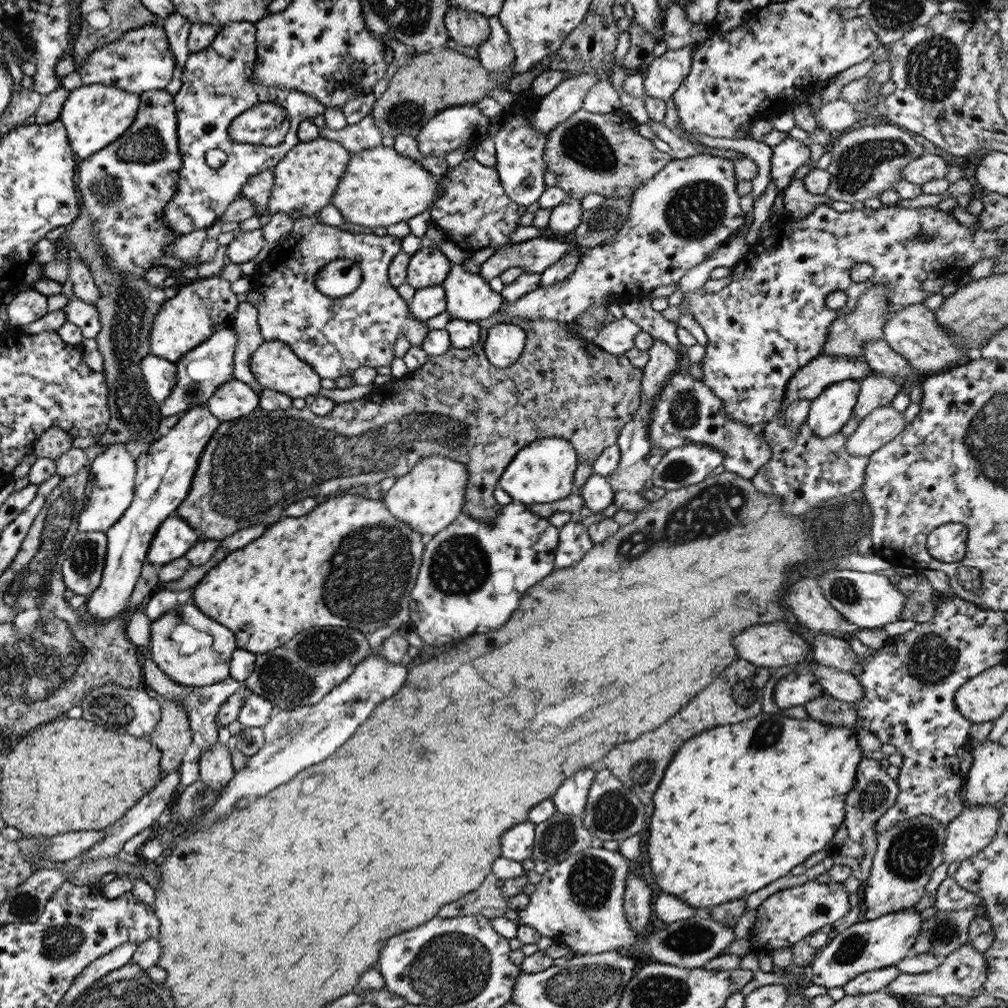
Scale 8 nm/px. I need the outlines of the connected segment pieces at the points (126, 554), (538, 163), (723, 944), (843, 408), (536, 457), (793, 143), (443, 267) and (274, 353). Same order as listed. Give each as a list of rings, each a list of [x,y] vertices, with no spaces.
[[[206,405],[194,406],[179,417],[179,421],[166,435],[156,438],[148,450],[135,454],[137,471],[134,498],[116,524],[105,532],[107,551],[102,578],[98,588],[87,597],[82,608],[83,613],[93,622],[101,623],[118,618],[128,610],[128,600],[144,561],[147,560],[147,550],[155,532],[189,494],[199,458],[220,423]]]
[[[516,93],[515,105],[509,109],[503,109],[499,120],[500,131],[494,136],[496,143],[496,171],[500,177],[501,185],[506,192],[506,196],[512,202],[527,208],[538,202],[540,196],[546,191],[544,184],[544,145],[546,145],[547,134],[538,134],[538,131],[530,128],[531,118],[536,112],[537,103],[531,101],[524,93]]]
[[[588,847],[558,864],[549,865],[541,876],[540,883],[530,895],[526,908],[518,911],[520,924],[535,928],[541,936],[553,938],[555,942],[567,944],[573,955],[602,954],[617,950],[635,958],[644,957],[656,963],[670,964],[686,968],[700,968],[709,960],[724,954],[723,950],[734,940],[734,927],[726,926],[712,920],[709,916],[698,914],[688,920],[680,920],[670,924],[652,923],[648,931],[637,933],[628,922],[624,908],[625,878],[628,872],[628,861],[618,851],[610,851],[604,847]]]
[[[846,379],[827,386],[826,390],[811,401],[807,425],[820,438],[840,433],[853,417],[859,395],[859,380]]]
[[[558,437],[539,438],[521,448],[516,456],[512,457],[510,464],[499,478],[498,486],[503,488],[514,501],[520,501],[525,505],[554,502],[566,498],[574,490],[574,471],[579,461],[576,449],[570,441]]]
[[[788,136],[780,144],[772,147],[771,180],[782,191],[792,180],[792,175],[810,159],[810,148]]]
[[[423,246],[409,257],[406,284],[421,289],[441,285],[450,272],[451,262],[437,246]]]
[[[264,341],[254,351],[250,359],[250,368],[254,378],[264,389],[272,389],[276,392],[294,398],[306,398],[310,394],[318,394],[322,378],[309,365],[306,364],[287,344],[280,341]]]

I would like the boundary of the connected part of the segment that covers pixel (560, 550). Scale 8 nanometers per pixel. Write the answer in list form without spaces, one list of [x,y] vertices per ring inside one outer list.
[[[574,519],[559,529],[558,538],[555,552],[556,569],[572,566],[593,547],[587,527]]]

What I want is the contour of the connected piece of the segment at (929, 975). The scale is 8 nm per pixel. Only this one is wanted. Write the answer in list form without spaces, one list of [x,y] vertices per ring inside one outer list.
[[[970,942],[962,944],[953,953],[943,959],[942,964],[922,974],[900,973],[892,982],[885,986],[885,990],[891,995],[916,996],[919,994],[934,994],[934,996],[946,996],[946,994],[958,994],[970,1000],[974,996],[984,993],[984,983],[987,979],[987,962],[981,952],[978,952]]]

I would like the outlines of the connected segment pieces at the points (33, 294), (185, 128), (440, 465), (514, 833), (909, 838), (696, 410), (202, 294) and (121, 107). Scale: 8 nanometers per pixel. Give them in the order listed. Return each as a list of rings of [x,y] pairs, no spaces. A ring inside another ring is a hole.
[[[23,285],[14,292],[14,299],[7,305],[6,312],[9,324],[30,324],[48,314],[47,296],[29,285]]]
[[[228,22],[223,25],[216,35],[216,38],[204,50],[191,53],[185,62],[182,73],[182,85],[176,94],[173,94],[173,101],[177,112],[178,124],[178,149],[182,155],[182,170],[178,170],[178,194],[174,200],[170,200],[164,208],[165,224],[170,230],[177,232],[179,236],[190,234],[195,230],[208,229],[224,215],[228,206],[241,196],[242,186],[256,174],[272,169],[277,166],[282,158],[296,144],[298,139],[298,126],[303,120],[314,118],[323,114],[325,106],[320,104],[314,96],[308,96],[299,90],[288,90],[285,86],[266,86],[257,84],[253,80],[253,70],[257,62],[256,27],[253,22]],[[271,102],[285,108],[289,114],[289,130],[285,141],[277,146],[263,146],[244,144],[244,142],[232,142],[228,136],[231,122],[240,116],[245,110],[252,108],[258,103]],[[218,149],[226,153],[228,160],[220,168],[211,168],[206,162],[208,150]]]
[[[432,454],[419,460],[408,474],[397,478],[395,484],[384,492],[383,503],[392,516],[429,539],[444,530],[463,512],[467,482],[466,465],[452,458]]]
[[[528,820],[509,828],[501,836],[501,856],[522,862],[534,852],[535,824]]]
[[[921,814],[878,834],[871,873],[861,888],[866,921],[910,909],[920,902],[926,894],[925,887],[932,871],[944,860],[946,831],[946,824]]]
[[[674,369],[673,375],[661,386],[661,391],[653,400],[651,411],[651,452],[662,454],[662,450],[682,447],[688,443],[707,444],[723,452],[726,471],[735,472],[748,480],[751,480],[772,456],[770,445],[752,430],[752,425],[728,418],[722,400],[715,396],[702,379],[697,379],[684,370]]]
[[[220,275],[183,282],[178,292],[156,313],[149,337],[149,354],[178,362],[189,350],[208,340],[217,330],[234,326],[237,306],[238,300],[232,292],[231,283]]]
[[[83,84],[71,90],[60,111],[59,119],[66,128],[74,155],[84,161],[121,138],[135,121],[139,106],[139,94],[116,87]]]

